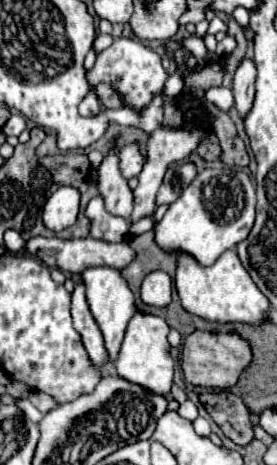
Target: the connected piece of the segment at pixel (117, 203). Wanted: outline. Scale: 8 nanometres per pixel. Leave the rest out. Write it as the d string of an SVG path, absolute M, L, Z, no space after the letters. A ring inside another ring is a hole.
M111 151L101 167L99 167L99 181L97 181L97 189L105 201L105 209L111 215L129 219L131 217L131 209L133 209L133 191L129 189L127 181L123 179L121 171L119 171L119 161L117 155Z

